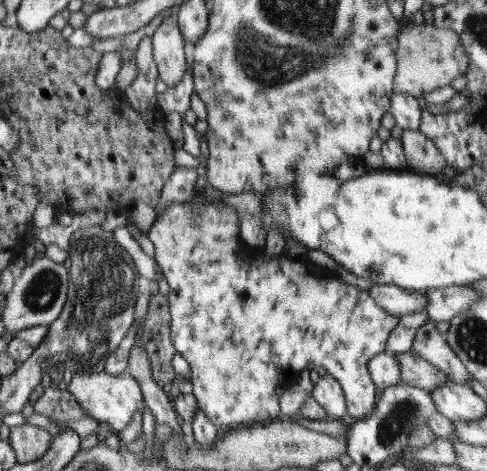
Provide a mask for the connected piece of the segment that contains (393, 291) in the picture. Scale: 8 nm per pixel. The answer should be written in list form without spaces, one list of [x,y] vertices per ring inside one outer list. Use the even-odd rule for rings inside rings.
[[[373,285],[371,298],[395,316],[427,312],[427,294],[424,291],[407,290],[397,285]]]

